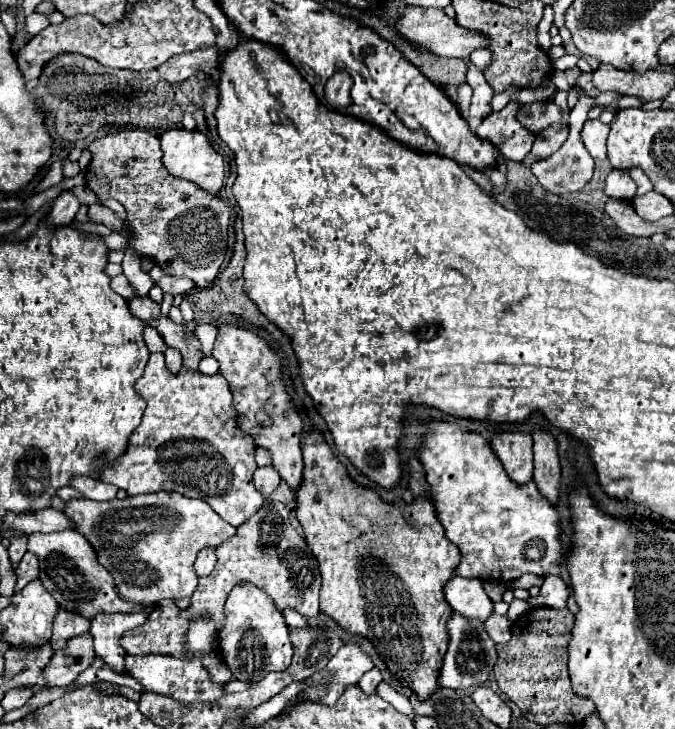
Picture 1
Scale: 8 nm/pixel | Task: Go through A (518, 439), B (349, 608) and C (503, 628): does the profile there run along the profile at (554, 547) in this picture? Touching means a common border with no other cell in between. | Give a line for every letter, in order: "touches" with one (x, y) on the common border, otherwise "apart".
A: touches (503, 466)
B: touches (446, 536)
C: apart

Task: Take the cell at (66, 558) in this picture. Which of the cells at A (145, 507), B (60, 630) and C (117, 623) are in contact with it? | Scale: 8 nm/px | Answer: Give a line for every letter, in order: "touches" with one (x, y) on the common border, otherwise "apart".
A: touches (104, 567)
B: touches (75, 610)
C: touches (112, 612)

